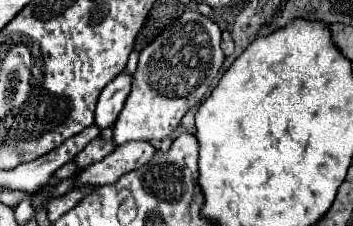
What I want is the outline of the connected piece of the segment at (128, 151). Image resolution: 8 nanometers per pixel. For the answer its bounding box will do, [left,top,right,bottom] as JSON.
[77,142,155,186]

